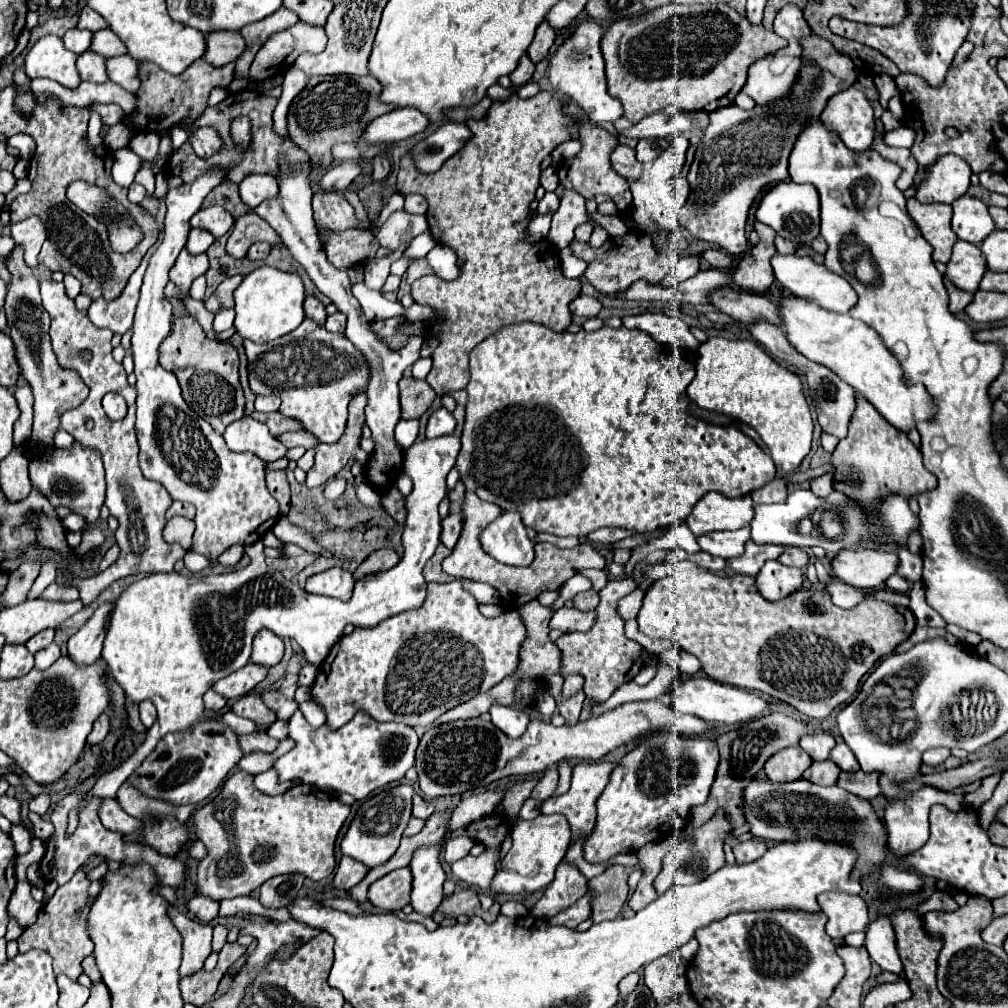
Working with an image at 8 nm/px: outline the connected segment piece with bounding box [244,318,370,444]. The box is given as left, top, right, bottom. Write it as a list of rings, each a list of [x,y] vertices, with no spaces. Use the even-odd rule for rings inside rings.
[[[306,318],[294,332],[270,344],[244,340],[244,348],[252,392],[278,390],[282,398],[280,414],[284,418],[298,420],[302,428],[312,432],[320,442],[334,444],[342,438],[348,420],[348,404],[356,394],[368,390],[370,380],[368,362],[344,334],[328,332],[324,326]]]

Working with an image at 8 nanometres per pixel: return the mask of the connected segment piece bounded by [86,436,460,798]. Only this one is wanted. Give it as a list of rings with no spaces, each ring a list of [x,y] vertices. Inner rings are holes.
[[[442,436],[436,440],[422,440],[414,446],[410,446],[404,452],[404,474],[408,474],[414,482],[414,490],[410,496],[406,496],[406,526],[404,526],[404,556],[402,560],[386,570],[376,574],[366,574],[360,578],[354,586],[352,600],[340,602],[336,598],[308,594],[298,584],[286,580],[278,570],[270,568],[264,562],[264,546],[262,542],[252,544],[252,562],[244,570],[234,570],[226,574],[208,574],[208,576],[182,576],[178,572],[166,572],[166,574],[150,574],[148,578],[142,578],[126,588],[126,592],[114,602],[114,612],[110,616],[108,636],[104,640],[104,660],[108,662],[112,678],[122,686],[124,694],[134,700],[152,700],[156,704],[157,719],[154,726],[148,730],[144,744],[122,764],[118,770],[112,770],[98,778],[98,782],[92,786],[92,790],[86,792],[86,796],[100,796],[100,798],[114,798],[120,784],[128,780],[128,776],[140,766],[140,762],[146,760],[146,756],[156,748],[156,744],[168,733],[180,732],[192,724],[196,724],[202,718],[204,702],[202,696],[206,690],[212,688],[212,684],[224,676],[228,676],[234,670],[240,670],[248,664],[250,652],[252,652],[252,640],[258,634],[258,630],[268,628],[280,638],[290,638],[300,644],[300,648],[306,652],[308,664],[314,664],[316,668],[326,660],[332,646],[342,638],[344,628],[348,624],[354,626],[376,626],[380,620],[400,614],[404,610],[420,608],[426,600],[426,580],[422,576],[422,568],[428,562],[428,558],[434,554],[436,546],[440,544],[440,516],[438,516],[438,504],[446,496],[446,474],[456,464],[456,456],[460,452],[460,438],[456,436]]]

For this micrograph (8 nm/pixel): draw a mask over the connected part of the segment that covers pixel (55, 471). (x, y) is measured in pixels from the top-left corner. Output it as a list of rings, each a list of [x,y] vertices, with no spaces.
[[[74,442],[70,448],[54,448],[50,456],[42,456],[42,452],[34,444],[26,444],[26,452],[30,456],[30,480],[32,486],[48,496],[54,508],[66,506],[74,514],[82,516],[88,524],[96,522],[100,516],[100,508],[104,504],[104,466],[100,460],[100,452],[92,448],[84,448],[80,442]]]

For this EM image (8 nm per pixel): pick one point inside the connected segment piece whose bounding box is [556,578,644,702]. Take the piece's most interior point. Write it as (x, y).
(604, 656)

